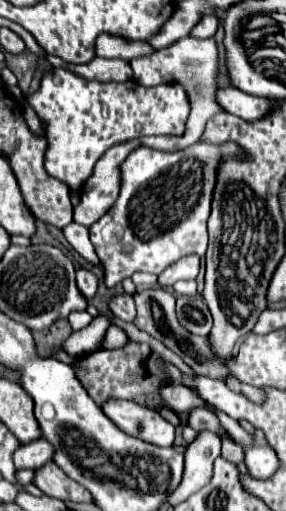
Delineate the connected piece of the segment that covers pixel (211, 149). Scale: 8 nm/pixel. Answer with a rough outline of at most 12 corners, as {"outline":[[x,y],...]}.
{"outline":[[231,142],[139,146],[89,228],[109,288],[205,256]]}

